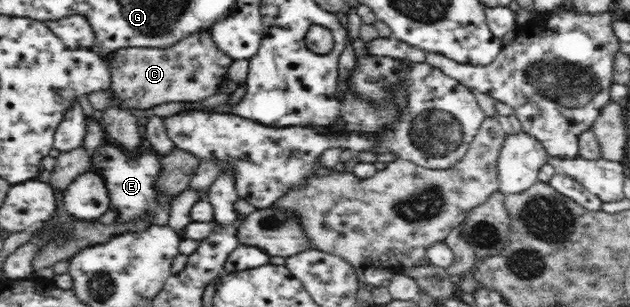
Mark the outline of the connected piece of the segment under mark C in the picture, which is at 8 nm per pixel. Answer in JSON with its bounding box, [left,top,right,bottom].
[109,31,232,110]

